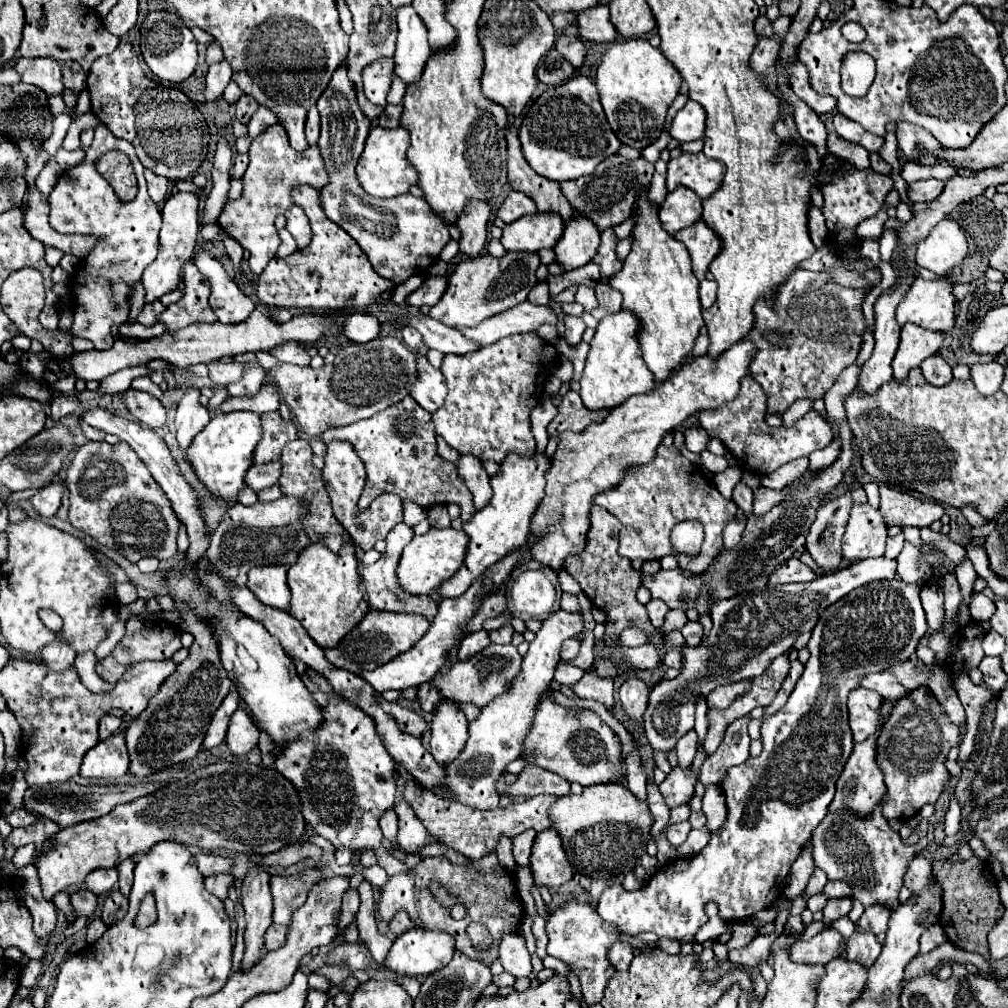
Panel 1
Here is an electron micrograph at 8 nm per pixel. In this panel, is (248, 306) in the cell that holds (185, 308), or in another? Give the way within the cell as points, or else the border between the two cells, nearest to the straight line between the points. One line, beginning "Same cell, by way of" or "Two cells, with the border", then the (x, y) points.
Two cells, with the border (192, 261), (207, 277), (207, 282), (210, 282), (211, 295), (209, 304), (212, 311), (216, 314), (217, 320)

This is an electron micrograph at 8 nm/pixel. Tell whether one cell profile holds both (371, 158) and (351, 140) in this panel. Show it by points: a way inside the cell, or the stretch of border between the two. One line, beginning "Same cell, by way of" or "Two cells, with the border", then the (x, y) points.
Two cells, with the border (371, 127), (365, 142), (364, 151), (362, 151), (360, 160), (356, 165), (356, 175), (362, 189), (366, 193), (379, 197)

